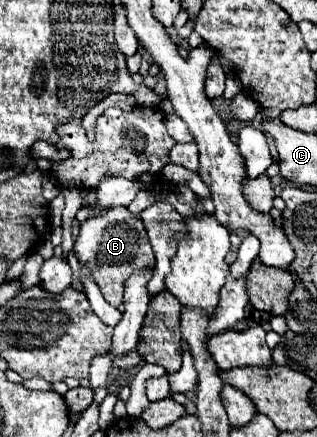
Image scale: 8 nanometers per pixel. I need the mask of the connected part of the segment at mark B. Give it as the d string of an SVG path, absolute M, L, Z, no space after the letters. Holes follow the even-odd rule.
M125 206L111 208L103 216L81 222L79 236L73 244L73 254L79 262L87 264L103 298L111 306L123 304L123 286L135 270L151 268L155 264L155 254L151 250L143 222L135 214L131 214ZM111 224L119 224L119 226L111 226Z

